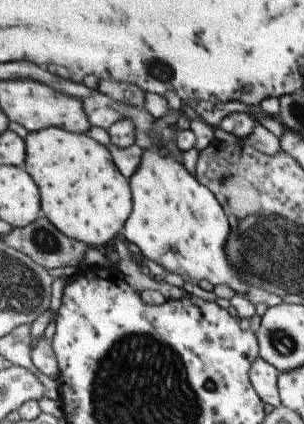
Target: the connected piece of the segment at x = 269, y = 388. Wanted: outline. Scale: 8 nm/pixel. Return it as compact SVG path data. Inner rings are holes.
M257 357L251 362L248 376L255 393L263 403L274 408L280 405L276 386L278 371L272 365Z

